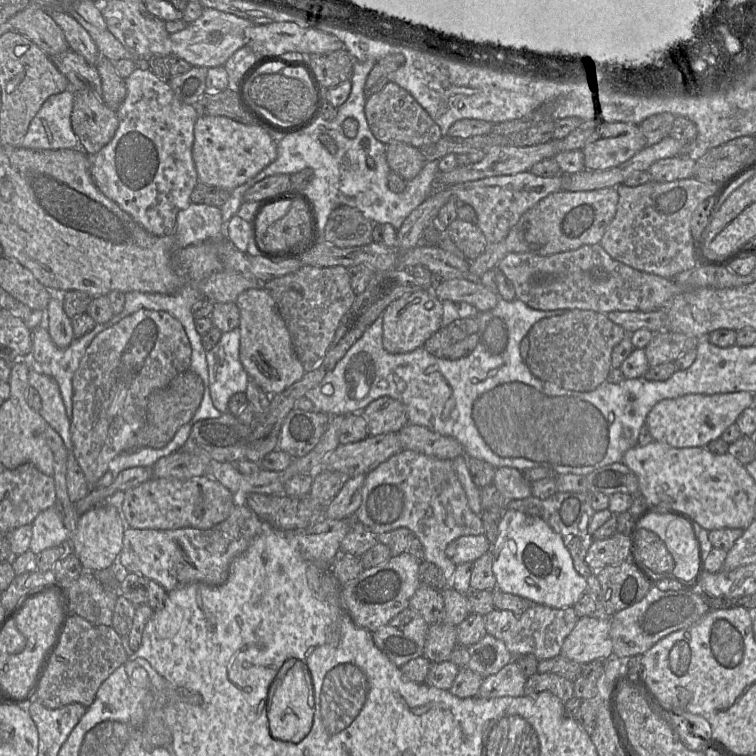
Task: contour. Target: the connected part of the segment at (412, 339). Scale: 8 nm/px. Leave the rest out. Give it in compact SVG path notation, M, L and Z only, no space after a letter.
M420 289L405 294L390 303L383 312L384 349L391 354L412 352L423 344L441 327L442 302L433 294L433 289Z

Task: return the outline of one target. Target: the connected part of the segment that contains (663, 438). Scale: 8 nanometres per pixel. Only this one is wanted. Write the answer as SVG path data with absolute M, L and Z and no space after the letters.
M737 391L713 395L687 394L677 398L664 399L656 403L648 413L645 426L655 441L667 444L674 448L706 447L711 441L721 438L722 433L748 407L753 405L753 393Z

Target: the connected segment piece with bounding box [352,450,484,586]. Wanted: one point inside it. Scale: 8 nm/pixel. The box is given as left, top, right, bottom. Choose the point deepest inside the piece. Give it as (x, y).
(411, 490)

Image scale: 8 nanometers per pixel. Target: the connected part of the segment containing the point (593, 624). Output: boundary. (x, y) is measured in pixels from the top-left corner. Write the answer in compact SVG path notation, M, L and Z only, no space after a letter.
M597 614L579 618L565 638L560 655L579 664L610 659L613 656L610 617Z

